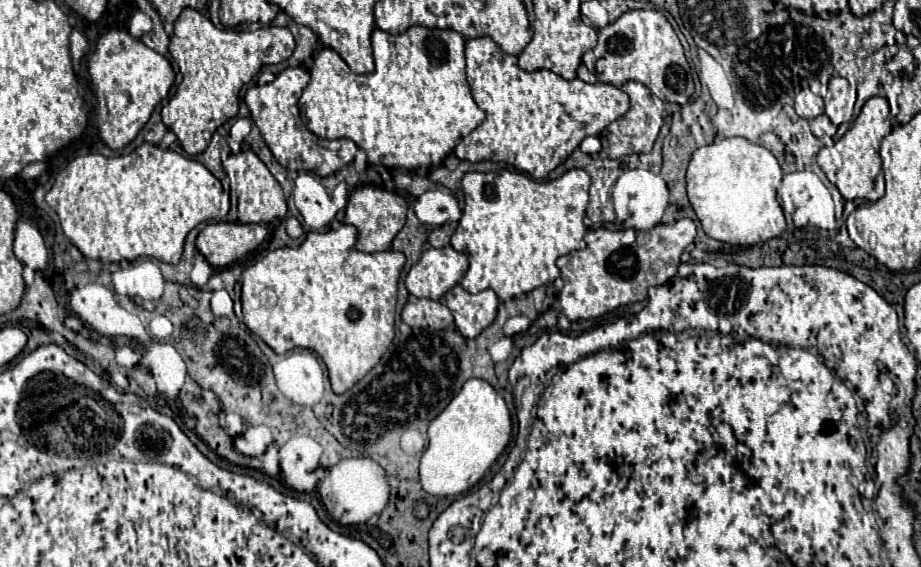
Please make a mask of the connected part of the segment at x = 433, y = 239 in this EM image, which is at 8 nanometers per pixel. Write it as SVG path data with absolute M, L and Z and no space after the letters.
M443 225L443 227L433 229L433 231L429 233L429 243L431 243L431 247L447 247L453 231L455 231L453 225Z

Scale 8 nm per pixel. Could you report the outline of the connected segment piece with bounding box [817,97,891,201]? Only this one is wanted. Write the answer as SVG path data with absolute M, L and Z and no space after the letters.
M871 97L851 129L833 145L823 147L817 155L819 167L825 171L827 179L837 185L841 195L845 199L869 199L877 201L885 193L885 181L883 181L883 169L881 169L881 157L879 147L883 137L891 131L891 113L889 103L885 97Z

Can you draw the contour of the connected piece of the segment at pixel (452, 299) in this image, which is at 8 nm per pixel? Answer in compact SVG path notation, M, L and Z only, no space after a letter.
M455 285L447 291L445 305L451 309L459 333L467 339L473 339L493 323L499 299L491 289L473 295L461 285Z

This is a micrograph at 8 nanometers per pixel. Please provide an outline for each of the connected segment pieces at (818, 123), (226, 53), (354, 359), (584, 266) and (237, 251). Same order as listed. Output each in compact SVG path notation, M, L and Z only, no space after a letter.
M819 115L819 117L811 119L809 125L811 125L811 131L813 131L815 137L825 137L825 135L827 137L833 137L837 132L837 126L829 121L827 115Z
M183 9L175 21L169 53L177 61L183 81L163 107L163 123L177 135L189 155L207 149L211 135L233 119L239 109L239 91L267 63L281 63L293 55L295 39L287 27L263 27L257 31L217 29L195 9Z
M339 225L329 231L311 231L305 241L291 249L275 249L241 275L243 321L275 353L287 353L295 347L315 351L327 365L331 387L337 395L351 389L369 369L381 361L395 335L397 283L405 255L399 251L363 253L351 249L351 225Z
M679 219L673 225L657 225L657 229L651 229L651 231L637 231L635 243L631 247L623 247L621 245L621 235L623 235L621 231L609 231L605 227L595 229L595 231L587 231L587 235L585 235L587 247L583 251L571 251L569 255L557 259L557 267L561 269L561 279L565 283L563 291L559 293L559 303L563 307L563 313L567 315L569 321L595 319L595 317L601 317L603 313L613 311L621 305L643 301L647 297L649 287L663 285L665 281L669 281L677 273L677 267L681 263L681 253L685 251L685 247L689 243L693 243L695 233L697 233L697 229L691 219Z
M211 223L197 235L197 249L213 267L229 267L255 251L267 235L257 223Z

